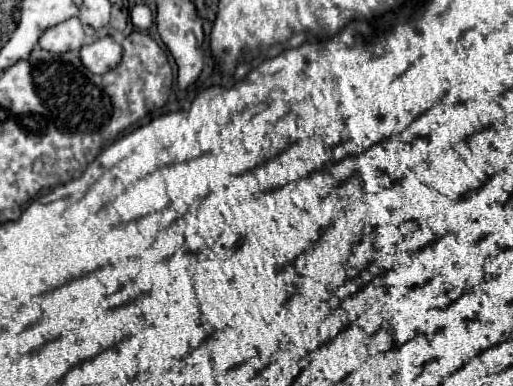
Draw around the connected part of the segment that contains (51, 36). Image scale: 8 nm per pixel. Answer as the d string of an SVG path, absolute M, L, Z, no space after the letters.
M69 18L65 22L49 28L39 40L39 46L53 54L75 52L83 44L85 44L85 32L83 32L79 18Z

